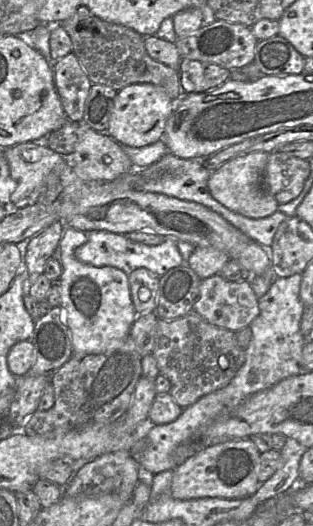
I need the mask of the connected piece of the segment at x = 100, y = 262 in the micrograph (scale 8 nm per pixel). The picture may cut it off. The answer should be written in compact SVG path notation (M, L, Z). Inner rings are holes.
M97 230L84 232L88 241L78 247L74 254L78 261L94 267L115 267L130 275L134 270L145 268L158 277L162 277L169 270L183 265L183 258L178 250L177 241L165 238L156 246L131 241L126 235Z

